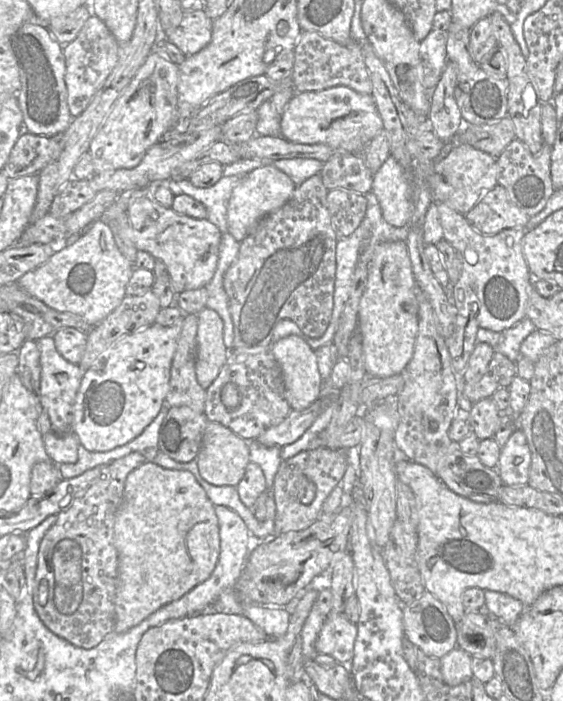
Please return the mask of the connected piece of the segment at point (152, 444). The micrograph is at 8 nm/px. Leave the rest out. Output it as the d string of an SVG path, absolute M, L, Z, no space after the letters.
M167 400L162 404L160 412L155 419L144 429L144 431L127 444L117 447L109 453L110 460L117 460L131 452L139 452L144 456L146 462L153 462L159 452L158 440L161 424L170 409Z

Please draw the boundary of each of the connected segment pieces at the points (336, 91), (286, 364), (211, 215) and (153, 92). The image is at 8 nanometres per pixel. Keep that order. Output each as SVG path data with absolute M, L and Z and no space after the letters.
M346 86L295 93L280 120L280 135L290 142L326 144L361 156L370 141L383 130L383 122L371 94L358 93Z
M289 335L271 345L281 367L287 401L292 410L303 410L320 397L321 376L317 357L300 337Z
M245 175L222 176L211 187L198 188L191 184L188 179L175 181L166 180L163 186L173 193L174 196L186 194L201 202L207 211L207 219L215 225L227 225L227 208L232 190L239 184Z
M157 52L149 54L144 64L115 101L111 112L93 138L88 153L94 165L94 174L100 174L116 169L131 169L136 167L147 150L162 141L163 135L177 120L178 111L178 69L179 66L165 60Z

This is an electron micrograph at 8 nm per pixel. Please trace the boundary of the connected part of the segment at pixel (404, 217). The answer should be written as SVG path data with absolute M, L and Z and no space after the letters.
M390 155L373 174L371 192L376 196L387 223L395 227L402 227L408 223L413 214L413 176L393 156Z

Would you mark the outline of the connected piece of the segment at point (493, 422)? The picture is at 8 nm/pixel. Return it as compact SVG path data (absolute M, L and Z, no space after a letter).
M492 398L481 399L467 405L471 430L481 441L492 438L499 425L500 411Z

